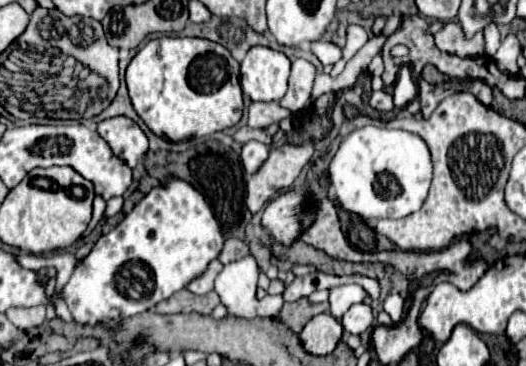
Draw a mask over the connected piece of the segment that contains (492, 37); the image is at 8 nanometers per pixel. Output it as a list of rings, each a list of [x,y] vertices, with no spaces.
[[[488,25],[484,29],[484,41],[486,41],[486,45],[484,45],[486,55],[494,57],[496,51],[498,51],[498,47],[500,47],[500,31],[498,31],[496,25]]]

